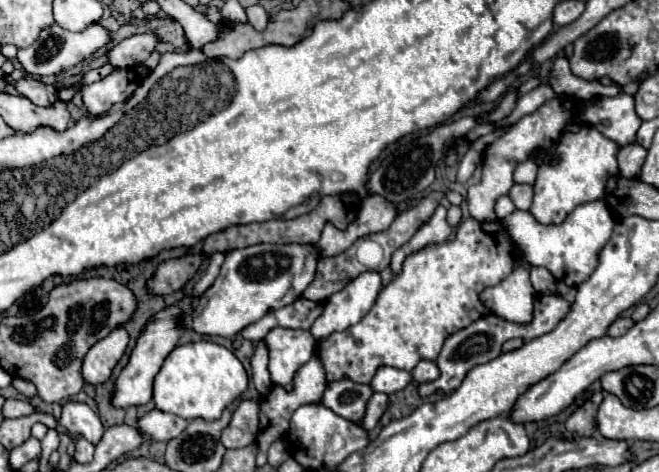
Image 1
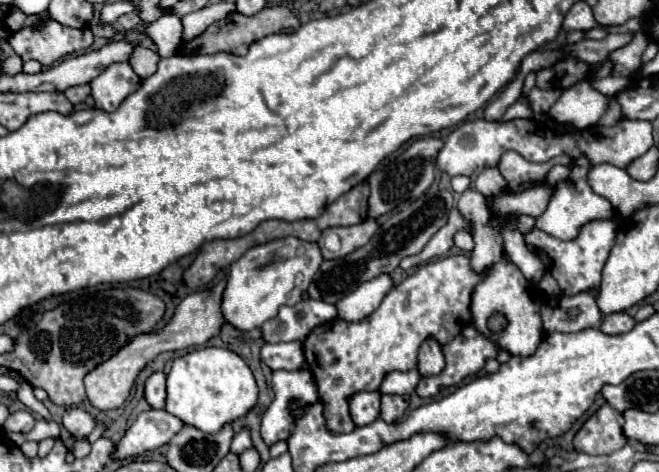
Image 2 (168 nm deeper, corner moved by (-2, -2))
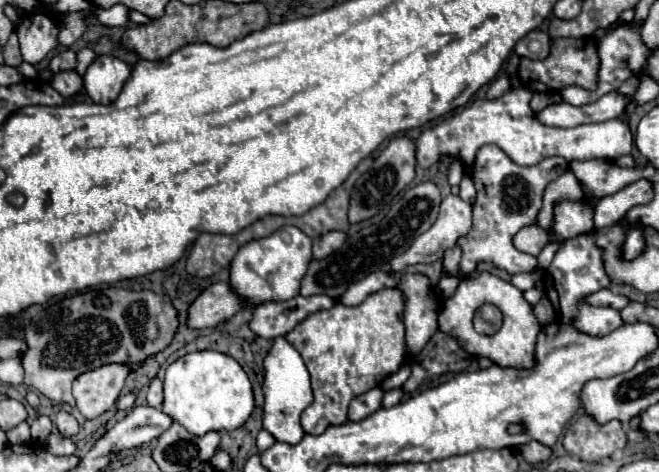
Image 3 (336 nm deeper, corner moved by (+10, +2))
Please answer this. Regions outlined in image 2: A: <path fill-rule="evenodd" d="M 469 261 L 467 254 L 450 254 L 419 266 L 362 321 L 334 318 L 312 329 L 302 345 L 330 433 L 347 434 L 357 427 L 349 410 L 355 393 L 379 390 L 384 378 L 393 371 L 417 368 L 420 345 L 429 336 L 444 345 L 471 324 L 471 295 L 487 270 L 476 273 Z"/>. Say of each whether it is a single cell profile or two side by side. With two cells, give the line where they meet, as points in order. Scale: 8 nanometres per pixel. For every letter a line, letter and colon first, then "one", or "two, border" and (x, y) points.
A: one

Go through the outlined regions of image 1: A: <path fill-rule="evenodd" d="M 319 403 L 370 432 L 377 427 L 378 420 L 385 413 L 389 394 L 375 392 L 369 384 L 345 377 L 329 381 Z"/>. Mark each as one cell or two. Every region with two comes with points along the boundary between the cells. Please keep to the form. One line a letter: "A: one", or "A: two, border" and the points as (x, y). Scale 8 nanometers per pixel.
A: two, border (375, 392), (365, 404), (364, 414), (360, 423)

